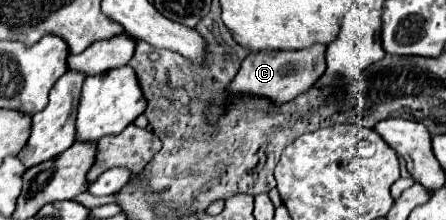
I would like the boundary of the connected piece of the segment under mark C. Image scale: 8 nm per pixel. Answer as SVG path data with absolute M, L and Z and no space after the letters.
M315 43L313 47L305 47L301 51L257 51L249 53L229 85L231 95L243 95L243 93L253 93L253 95L263 95L273 99L275 103L285 103L313 87L319 77L325 73L325 53L323 45Z

